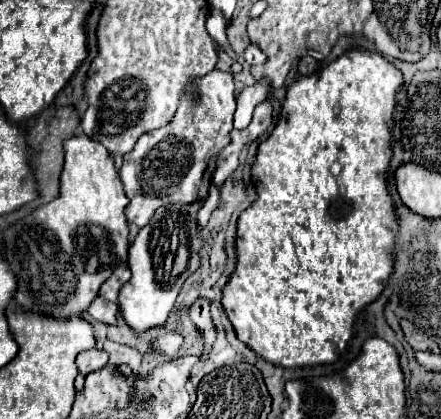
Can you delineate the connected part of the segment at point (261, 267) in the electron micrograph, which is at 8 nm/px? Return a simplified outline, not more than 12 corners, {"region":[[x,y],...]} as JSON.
{"region":[[401,71],[293,81],[221,305],[281,367],[333,363],[393,273]]}

